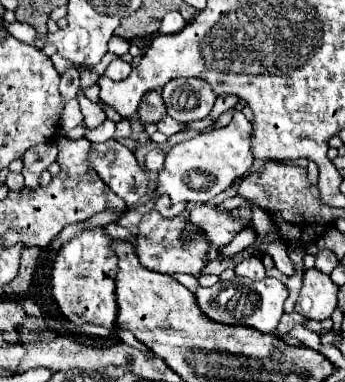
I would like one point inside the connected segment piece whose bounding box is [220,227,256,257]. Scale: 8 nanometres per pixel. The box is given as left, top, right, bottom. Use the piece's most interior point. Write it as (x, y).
(247, 236)

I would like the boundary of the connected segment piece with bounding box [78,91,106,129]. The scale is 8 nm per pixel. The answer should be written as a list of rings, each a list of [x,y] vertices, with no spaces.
[[[84,91],[78,93],[78,101],[80,101],[80,109],[82,109],[84,123],[86,123],[88,129],[96,129],[96,127],[100,127],[100,125],[106,121],[106,115],[104,115],[104,111],[100,109],[100,105],[92,103],[90,99],[86,99]]]

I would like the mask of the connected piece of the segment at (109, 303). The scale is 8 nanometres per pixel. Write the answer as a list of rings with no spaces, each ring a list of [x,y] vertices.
[[[98,227],[70,239],[62,245],[60,255],[54,261],[52,271],[52,293],[54,299],[72,323],[96,323],[104,327],[114,327],[116,319],[116,297],[114,297],[114,277],[118,271],[118,257],[110,251],[110,239]]]

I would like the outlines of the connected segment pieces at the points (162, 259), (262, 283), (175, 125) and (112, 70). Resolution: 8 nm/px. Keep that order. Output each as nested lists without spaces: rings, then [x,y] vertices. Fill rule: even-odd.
[[[148,211],[142,215],[142,221],[138,225],[138,259],[142,267],[166,275],[176,275],[176,273],[190,273],[198,275],[200,269],[206,265],[208,251],[210,251],[210,241],[204,235],[204,231],[190,221],[190,211],[184,211],[172,219],[162,217],[158,211]]]
[[[236,277],[232,281],[222,281],[212,287],[202,287],[194,295],[196,295],[196,301],[200,303],[202,311],[206,311],[206,315],[216,319],[218,323],[246,325],[246,327],[254,327],[262,333],[274,333],[280,323],[280,317],[284,315],[284,301],[288,297],[288,289],[280,279],[274,279],[274,277],[264,277],[260,281]]]
[[[166,115],[166,117],[158,123],[158,131],[162,131],[162,133],[168,135],[168,137],[174,135],[174,133],[178,133],[180,129],[183,129],[182,124],[178,123],[176,119],[172,119],[170,115]]]
[[[120,57],[118,59],[114,59],[110,65],[108,65],[108,69],[106,69],[106,77],[108,79],[114,79],[114,81],[120,81],[120,79],[126,79],[128,75],[130,75],[130,71],[132,71],[132,65],[130,63],[124,63]]]

